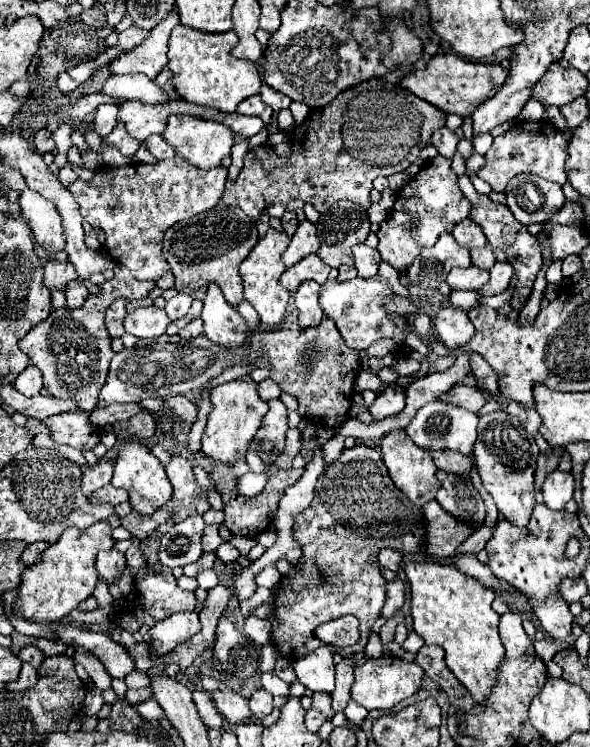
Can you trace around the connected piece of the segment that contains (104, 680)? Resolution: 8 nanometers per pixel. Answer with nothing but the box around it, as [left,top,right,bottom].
[74,648,112,690]

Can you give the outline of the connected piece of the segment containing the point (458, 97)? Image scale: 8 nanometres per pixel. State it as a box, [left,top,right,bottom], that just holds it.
[400,54,508,118]

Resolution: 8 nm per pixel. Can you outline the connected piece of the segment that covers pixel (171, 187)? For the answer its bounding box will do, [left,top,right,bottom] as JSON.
[70,156,226,280]

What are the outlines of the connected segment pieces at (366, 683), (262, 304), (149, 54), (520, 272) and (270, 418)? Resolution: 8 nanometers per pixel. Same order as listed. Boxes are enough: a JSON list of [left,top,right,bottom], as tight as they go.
[[352,658,424,710],[240,228,290,328],[110,10,178,78],[458,176,542,310],[254,400,288,462]]

